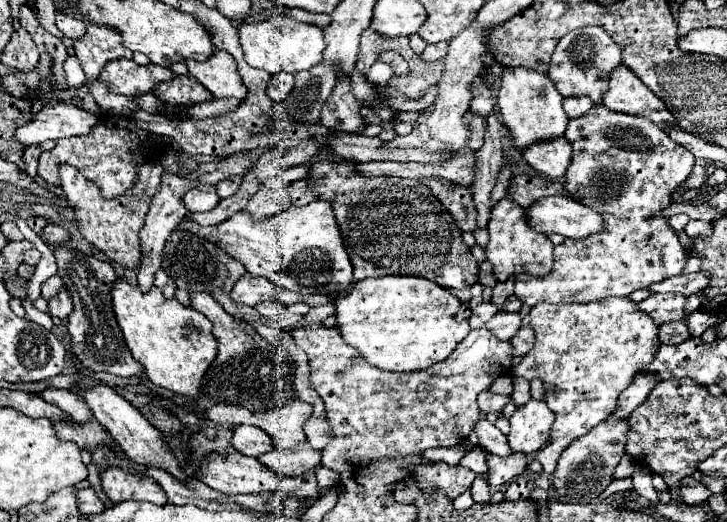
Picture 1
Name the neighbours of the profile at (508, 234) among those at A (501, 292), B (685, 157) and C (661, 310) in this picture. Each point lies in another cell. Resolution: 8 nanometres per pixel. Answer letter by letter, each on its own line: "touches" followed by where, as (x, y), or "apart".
A: touches (504, 280)
B: touches (539, 275)
C: apart

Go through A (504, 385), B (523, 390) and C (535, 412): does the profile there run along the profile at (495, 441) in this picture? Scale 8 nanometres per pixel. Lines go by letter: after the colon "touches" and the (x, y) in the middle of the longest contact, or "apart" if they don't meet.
A: apart
B: apart
C: touches (509, 444)

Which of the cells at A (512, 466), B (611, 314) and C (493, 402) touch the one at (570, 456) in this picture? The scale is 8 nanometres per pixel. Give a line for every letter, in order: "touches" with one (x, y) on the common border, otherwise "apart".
A: apart
B: touches (569, 444)
C: apart

